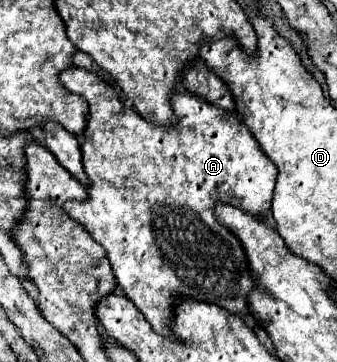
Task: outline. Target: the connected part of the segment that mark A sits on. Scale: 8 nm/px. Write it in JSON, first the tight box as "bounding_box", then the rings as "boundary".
{"bounding_box":[60,67,278,333],"boundary":[[[68,67],[60,73],[60,81],[68,91],[80,95],[88,103],[86,127],[80,137],[82,165],[88,177],[88,199],[66,201],[64,211],[74,221],[82,223],[82,227],[92,233],[92,239],[106,249],[116,283],[124,295],[138,307],[156,333],[170,333],[168,317],[178,295],[220,305],[234,315],[248,313],[246,299],[252,281],[244,249],[240,241],[214,219],[214,203],[226,201],[254,215],[266,215],[270,209],[270,193],[278,169],[274,169],[274,163],[262,153],[250,129],[246,129],[234,113],[186,89],[176,89],[170,95],[176,123],[158,125],[140,117],[134,108],[125,113],[116,91],[100,85],[100,77],[86,69]]]}

